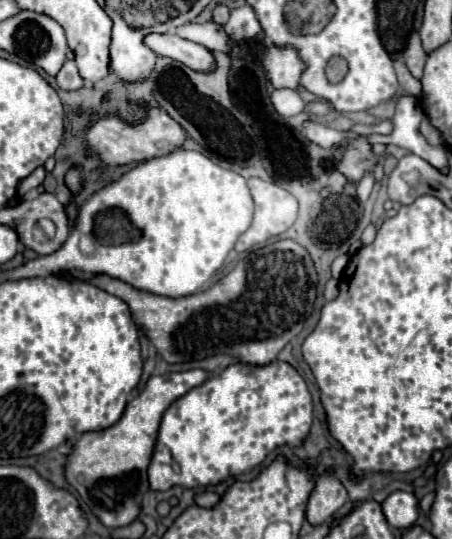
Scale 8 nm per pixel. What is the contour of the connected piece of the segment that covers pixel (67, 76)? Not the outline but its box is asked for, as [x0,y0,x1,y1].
[57,60,83,90]

